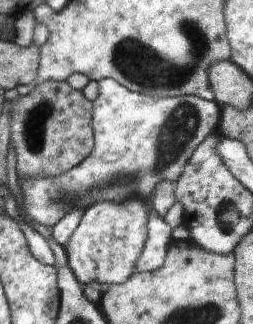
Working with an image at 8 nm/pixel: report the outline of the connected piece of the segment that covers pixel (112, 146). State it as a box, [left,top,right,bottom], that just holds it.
[19,78,222,272]

